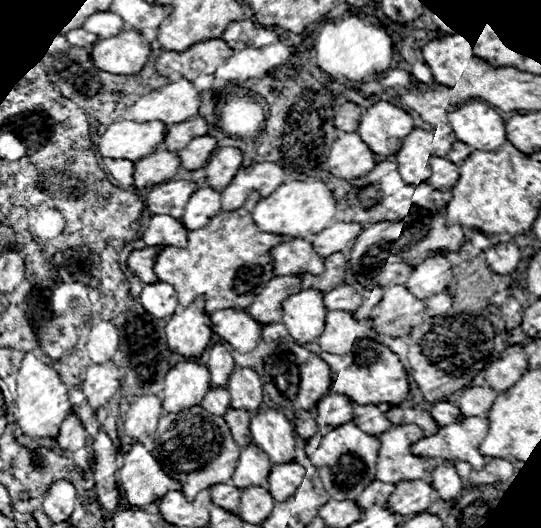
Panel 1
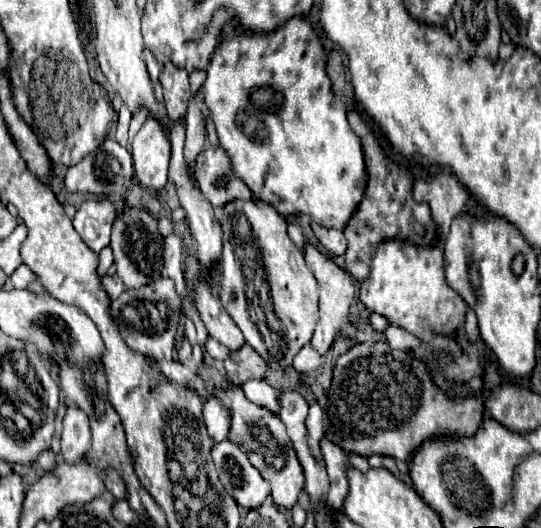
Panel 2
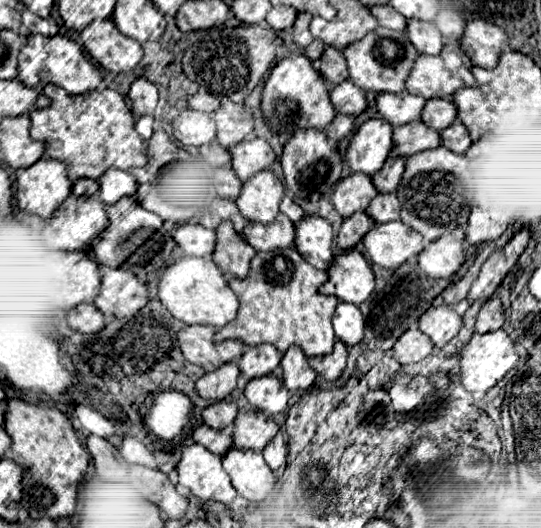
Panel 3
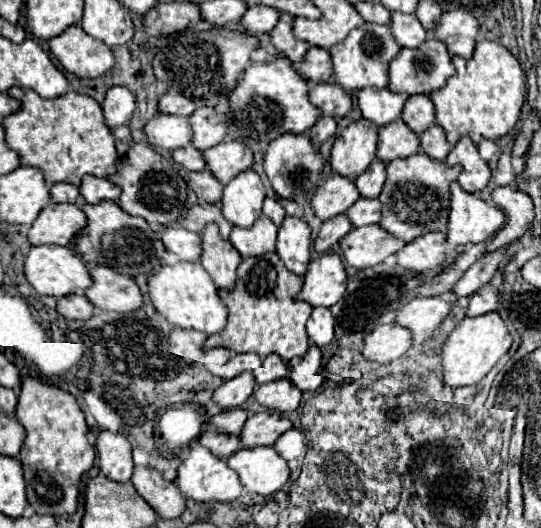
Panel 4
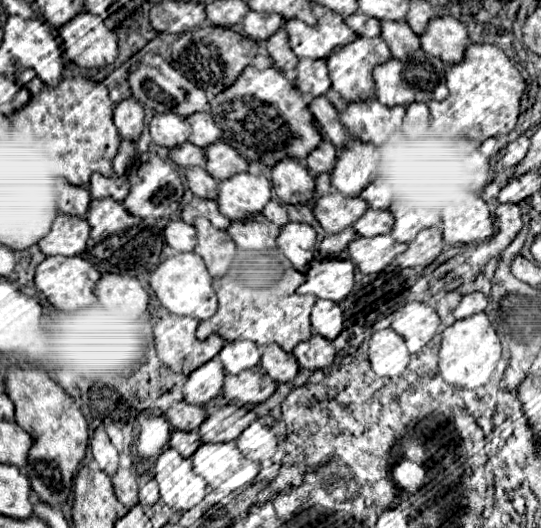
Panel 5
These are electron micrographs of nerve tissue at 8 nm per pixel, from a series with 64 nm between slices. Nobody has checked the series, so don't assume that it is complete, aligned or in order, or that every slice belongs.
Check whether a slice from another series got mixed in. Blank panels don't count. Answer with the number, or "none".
2

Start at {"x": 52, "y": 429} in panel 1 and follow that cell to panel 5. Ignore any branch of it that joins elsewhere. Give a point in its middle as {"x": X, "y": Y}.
{"x": 470, "y": 351}

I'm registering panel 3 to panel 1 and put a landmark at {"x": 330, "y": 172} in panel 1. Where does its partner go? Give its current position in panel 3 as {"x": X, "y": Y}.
{"x": 151, "y": 298}

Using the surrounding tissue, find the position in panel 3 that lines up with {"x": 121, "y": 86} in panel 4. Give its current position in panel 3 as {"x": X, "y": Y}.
{"x": 146, "y": 81}

